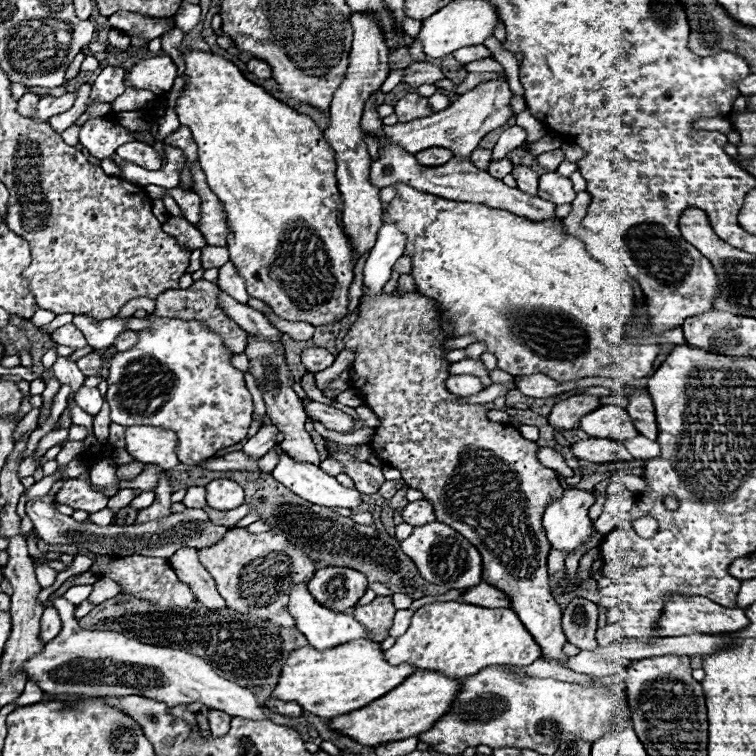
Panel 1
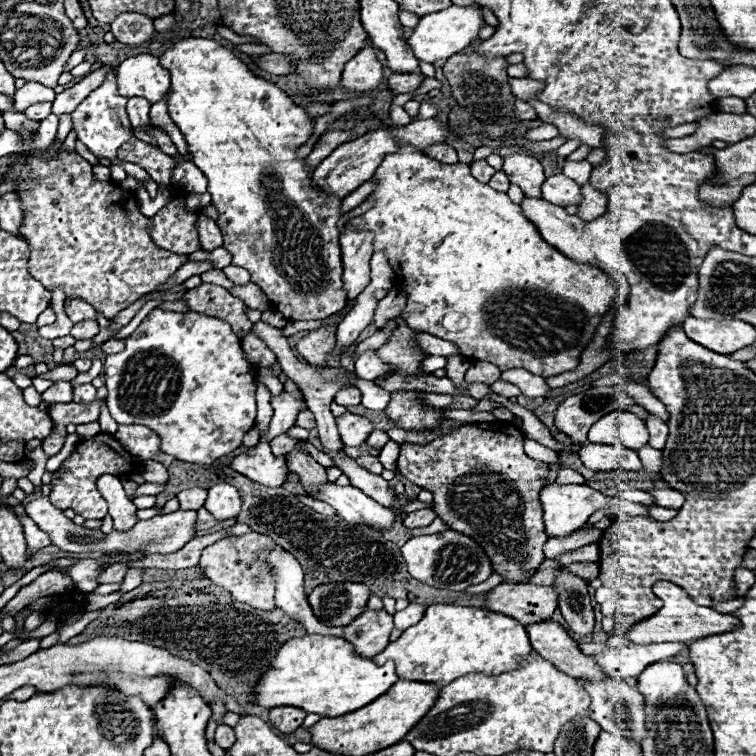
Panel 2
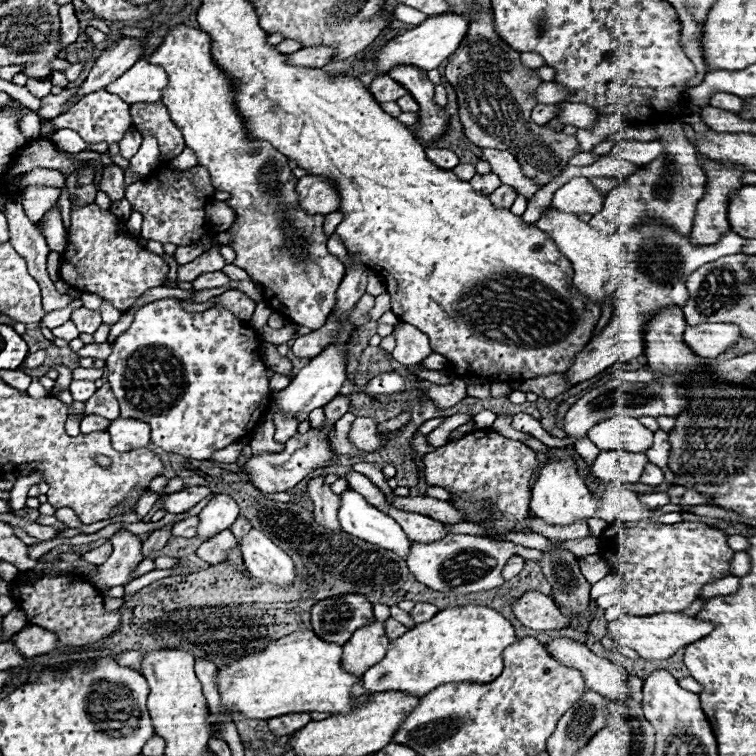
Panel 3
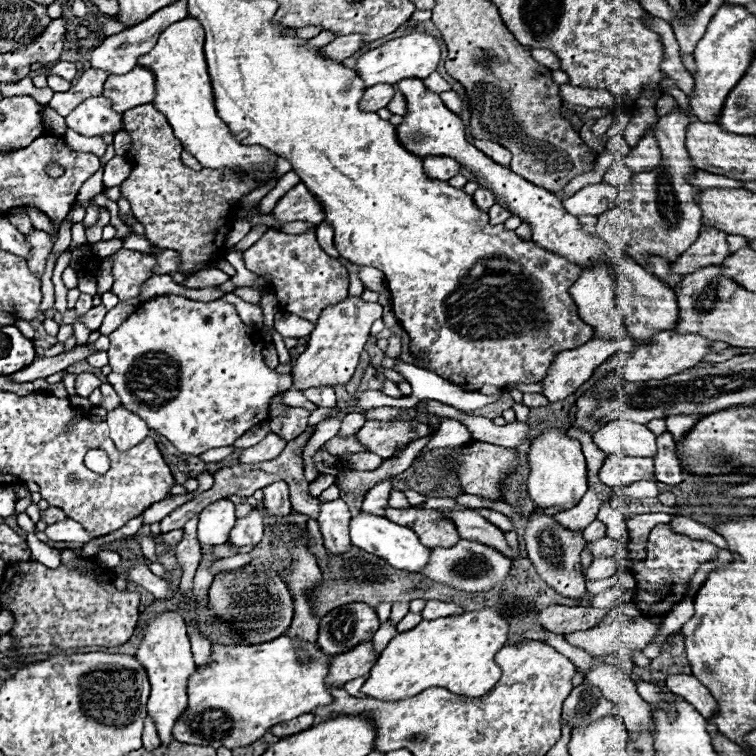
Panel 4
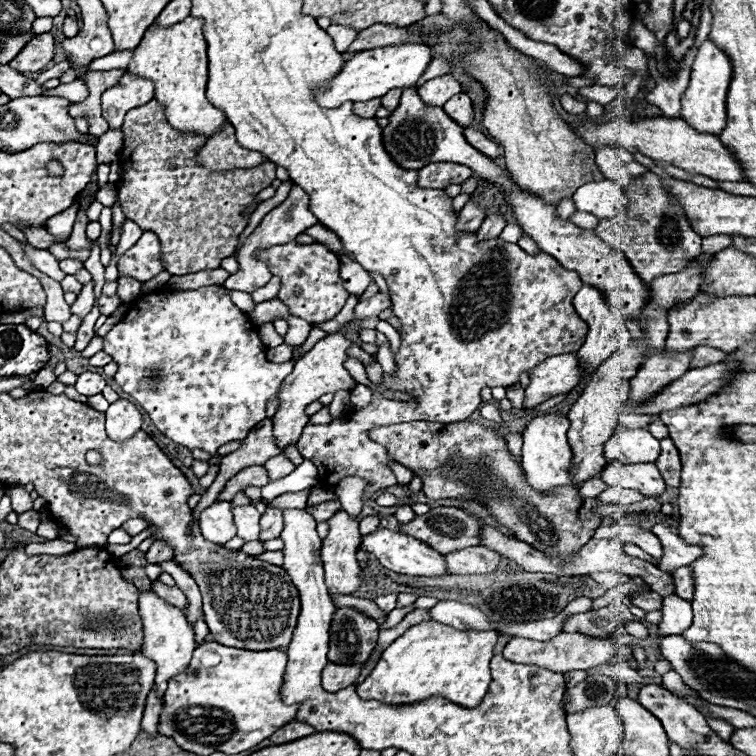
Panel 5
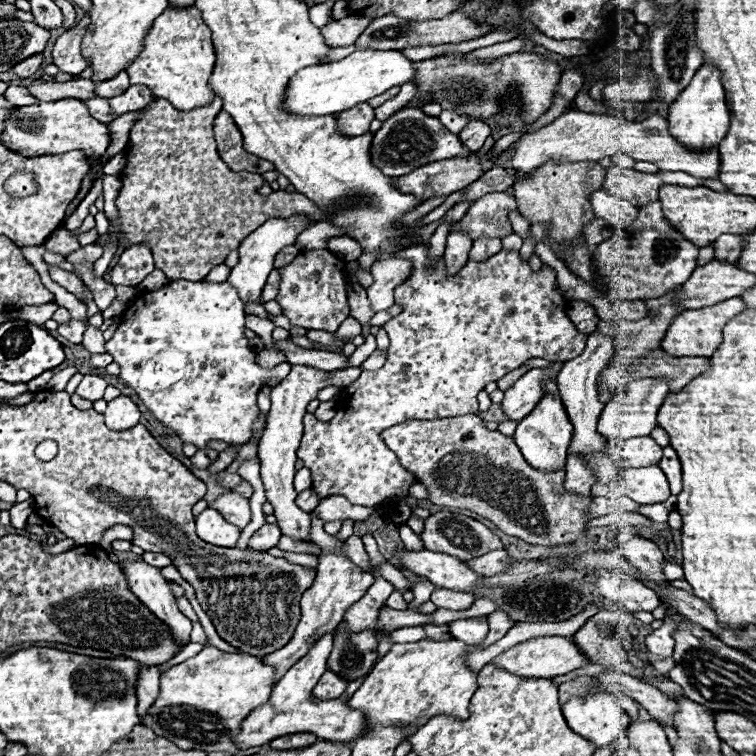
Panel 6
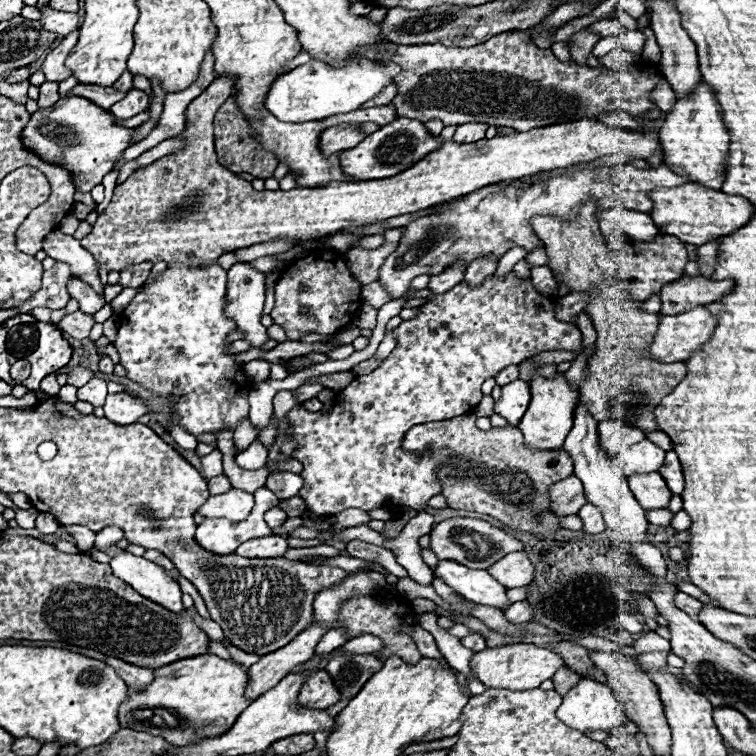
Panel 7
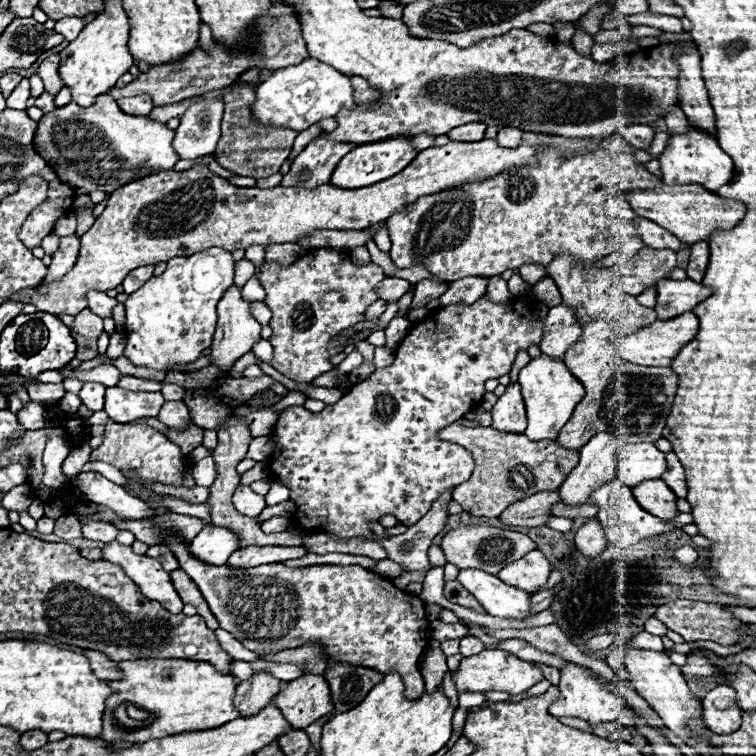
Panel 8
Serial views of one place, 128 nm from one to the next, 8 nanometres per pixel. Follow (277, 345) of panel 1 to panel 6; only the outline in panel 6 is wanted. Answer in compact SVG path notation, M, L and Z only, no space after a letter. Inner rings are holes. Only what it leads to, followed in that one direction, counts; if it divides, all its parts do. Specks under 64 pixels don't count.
M312 516L312 542L316 542L322 548L322 554L318 556L316 580L314 580L312 588L302 596L302 620L300 620L300 624L296 628L296 634L292 636L292 640L284 648L280 648L278 652L266 654L262 658L266 664L272 664L276 668L276 680L284 676L284 672L294 664L294 660L302 658L308 652L310 638L314 638L314 636L318 638L324 632L332 632L340 624L344 612L354 602L358 602L374 582L372 574L364 572L352 560L348 560L346 554L342 554L344 540L338 540L336 536L326 534L322 526L324 526L324 522L318 520L316 516Z

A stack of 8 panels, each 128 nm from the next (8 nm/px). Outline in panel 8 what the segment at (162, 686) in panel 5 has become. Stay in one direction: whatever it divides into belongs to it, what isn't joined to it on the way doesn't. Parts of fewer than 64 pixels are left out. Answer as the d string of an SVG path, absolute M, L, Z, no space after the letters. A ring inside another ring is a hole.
M116 540L102 548L102 560L118 564L124 570L124 574L132 582L136 582L136 586L148 600L160 602L166 610L174 614L182 612L184 602L174 590L170 574L160 566L158 560L134 554L130 546L122 546Z

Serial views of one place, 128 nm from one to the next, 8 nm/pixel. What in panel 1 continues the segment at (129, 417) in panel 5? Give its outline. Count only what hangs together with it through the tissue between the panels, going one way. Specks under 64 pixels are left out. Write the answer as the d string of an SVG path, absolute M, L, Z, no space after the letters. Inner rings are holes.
M130 426L126 428L126 450L144 464L158 464L170 470L178 464L176 456L178 436L172 430L158 426Z

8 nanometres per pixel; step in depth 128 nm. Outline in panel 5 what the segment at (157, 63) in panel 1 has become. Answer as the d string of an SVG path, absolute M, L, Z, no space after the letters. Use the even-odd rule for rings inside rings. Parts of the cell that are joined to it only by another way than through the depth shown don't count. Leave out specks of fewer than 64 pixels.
M126 72L120 82L102 94L102 116L110 128L122 128L122 120L128 110L138 108L154 98L154 84L146 78Z

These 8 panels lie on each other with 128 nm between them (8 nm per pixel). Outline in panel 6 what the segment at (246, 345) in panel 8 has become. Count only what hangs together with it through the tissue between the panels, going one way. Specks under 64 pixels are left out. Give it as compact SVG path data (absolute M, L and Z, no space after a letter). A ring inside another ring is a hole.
M290 216L290 218L278 218L278 220L266 220L260 228L256 228L246 240L242 240L238 254L240 262L232 268L232 274L228 276L228 282L236 288L238 296L244 302L260 302L262 288L266 284L268 274L274 270L274 258L284 246L292 246L296 242L296 236L310 226L310 220L302 220L302 216Z

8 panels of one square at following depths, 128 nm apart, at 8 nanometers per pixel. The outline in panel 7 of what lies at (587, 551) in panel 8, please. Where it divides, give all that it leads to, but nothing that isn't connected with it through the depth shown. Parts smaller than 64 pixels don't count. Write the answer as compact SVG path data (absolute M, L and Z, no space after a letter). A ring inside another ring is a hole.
M584 504L580 510L578 510L578 516L582 518L584 522L584 532L588 534L598 534L598 532L604 532L606 526L604 526L604 518L602 518L602 510L594 504Z

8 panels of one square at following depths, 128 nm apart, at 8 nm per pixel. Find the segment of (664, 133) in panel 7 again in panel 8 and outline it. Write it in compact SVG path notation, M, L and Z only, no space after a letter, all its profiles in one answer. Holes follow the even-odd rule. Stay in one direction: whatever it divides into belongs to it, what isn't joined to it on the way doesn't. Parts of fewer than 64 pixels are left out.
M688 126L688 130L682 134L672 132L668 146L660 154L658 162L664 184L702 184L710 192L716 192L720 186L728 184L734 172L734 164L730 156L720 148L716 134L708 134L694 126Z

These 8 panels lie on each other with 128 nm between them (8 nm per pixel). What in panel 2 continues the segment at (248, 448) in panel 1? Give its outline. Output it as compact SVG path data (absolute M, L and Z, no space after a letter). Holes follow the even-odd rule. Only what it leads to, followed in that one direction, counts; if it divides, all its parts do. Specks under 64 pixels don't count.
M282 392L278 396L272 396L272 408L274 408L274 416L268 424L268 430L262 436L262 442L266 442L266 444L270 444L276 436L280 436L288 428L292 428L296 422L296 414L306 410L306 404L302 404L296 396Z

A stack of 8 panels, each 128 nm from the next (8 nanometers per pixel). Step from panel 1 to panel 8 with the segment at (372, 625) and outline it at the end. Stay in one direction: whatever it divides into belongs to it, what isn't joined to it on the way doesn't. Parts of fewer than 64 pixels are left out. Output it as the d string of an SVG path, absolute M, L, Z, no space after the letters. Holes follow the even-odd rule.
M304 674L288 682L288 686L276 694L276 706L286 720L294 724L292 728L306 728L334 710L328 682L318 674Z

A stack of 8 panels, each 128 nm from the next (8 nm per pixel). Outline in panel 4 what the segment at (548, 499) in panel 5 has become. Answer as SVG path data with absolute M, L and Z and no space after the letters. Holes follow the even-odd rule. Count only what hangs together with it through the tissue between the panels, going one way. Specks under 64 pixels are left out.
M366 420L366 424L356 434L362 446L366 446L370 452L382 458L390 458L406 442L412 442L424 436L426 436L426 424L416 420L408 420L408 422ZM534 514L528 518L528 526L526 526L528 558L532 560L542 580L564 598L580 600L586 596L586 582L582 576L582 566L580 566L580 552L584 544L586 542L582 538L582 532L572 532L572 530L562 528L558 522L552 520L552 516Z

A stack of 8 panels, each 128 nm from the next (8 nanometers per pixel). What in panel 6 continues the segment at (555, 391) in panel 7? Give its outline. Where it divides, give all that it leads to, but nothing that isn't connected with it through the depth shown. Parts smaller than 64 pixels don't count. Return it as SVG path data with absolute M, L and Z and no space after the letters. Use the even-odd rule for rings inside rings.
M546 394L540 404L518 422L514 442L518 444L520 452L524 454L526 462L536 470L562 470L568 456L568 444L572 440L572 424L562 402L550 394Z

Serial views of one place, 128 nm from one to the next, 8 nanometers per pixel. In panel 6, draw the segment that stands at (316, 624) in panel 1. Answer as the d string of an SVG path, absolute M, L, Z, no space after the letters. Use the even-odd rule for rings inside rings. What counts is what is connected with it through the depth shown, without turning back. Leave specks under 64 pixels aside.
M226 492L222 494L214 504L212 504L218 512L222 512L222 516L236 524L238 528L246 528L250 518L252 518L252 512L250 512L250 506L248 506L248 498L242 498L240 494L236 492Z

